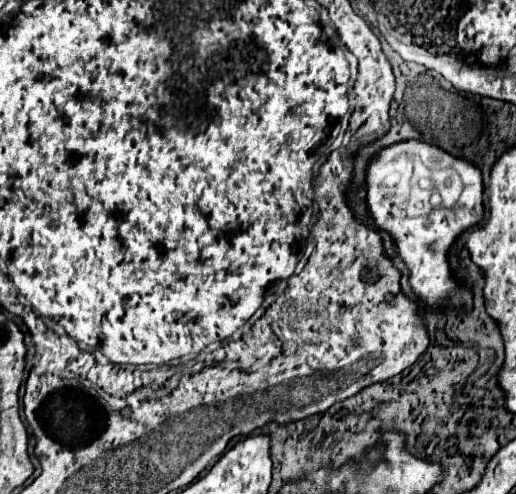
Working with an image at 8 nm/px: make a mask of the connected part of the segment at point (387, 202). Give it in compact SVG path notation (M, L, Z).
M404 141L380 151L378 159L368 165L366 183L368 211L376 225L396 239L396 249L406 259L410 277L416 275L410 285L418 299L428 307L444 307L448 303L470 305L470 289L450 273L448 247L462 231L482 221L482 177L478 167L450 157L436 145Z

